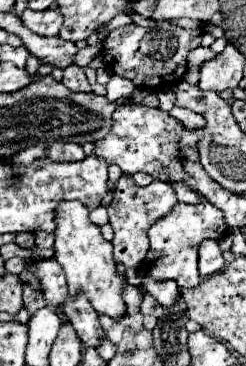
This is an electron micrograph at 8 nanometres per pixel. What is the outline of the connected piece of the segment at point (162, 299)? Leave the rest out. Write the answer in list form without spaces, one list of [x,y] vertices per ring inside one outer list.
[[[146,277],[142,285],[144,285],[146,293],[150,293],[166,309],[176,305],[176,301],[182,301],[182,295],[180,295],[176,281],[156,281],[156,279]]]

